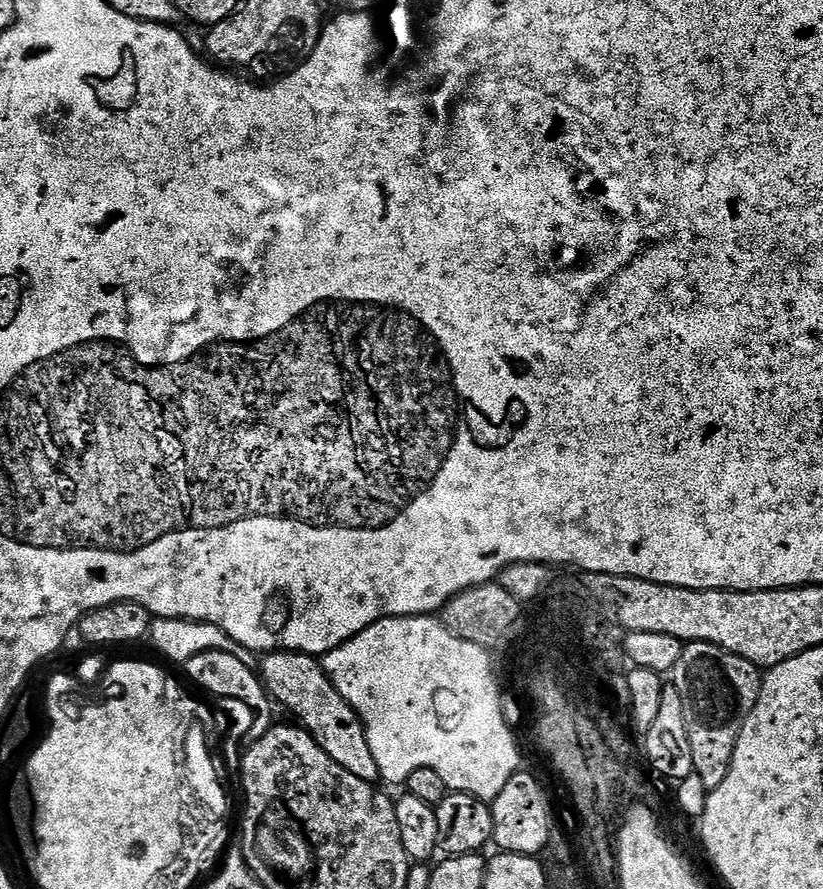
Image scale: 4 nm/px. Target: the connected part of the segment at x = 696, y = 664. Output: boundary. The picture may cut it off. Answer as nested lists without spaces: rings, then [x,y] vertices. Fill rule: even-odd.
[[[688,642],[682,650],[682,658],[678,658],[678,666],[672,668],[670,682],[678,690],[682,698],[682,714],[686,714],[692,771],[702,778],[702,786],[710,790],[722,786],[742,726],[760,697],[761,669],[724,648]]]

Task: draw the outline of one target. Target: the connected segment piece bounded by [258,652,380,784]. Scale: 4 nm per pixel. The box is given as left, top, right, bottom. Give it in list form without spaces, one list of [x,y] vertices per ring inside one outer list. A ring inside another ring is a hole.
[[[269,652],[259,661],[258,675],[269,697],[290,715],[296,716],[292,717],[295,723],[305,728],[314,742],[338,762],[338,766],[346,766],[346,770],[362,778],[362,782],[376,784],[380,780],[378,762],[374,762],[374,754],[370,754],[370,742],[360,715],[349,706],[346,698],[342,698],[342,694],[338,694],[317,657],[307,656],[304,652]]]

